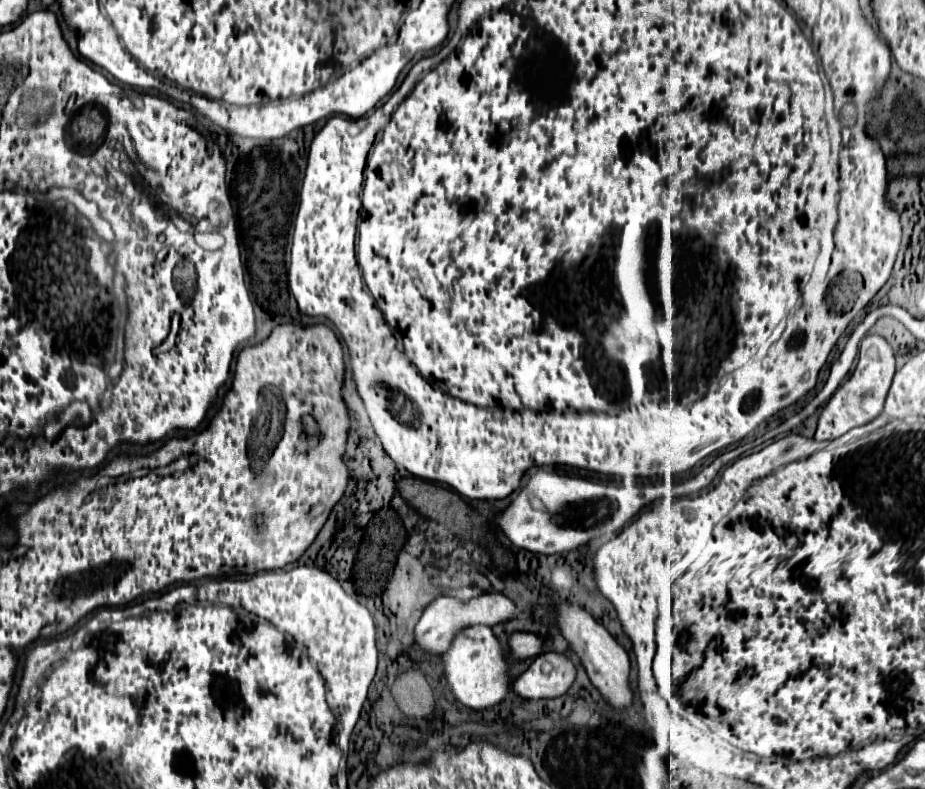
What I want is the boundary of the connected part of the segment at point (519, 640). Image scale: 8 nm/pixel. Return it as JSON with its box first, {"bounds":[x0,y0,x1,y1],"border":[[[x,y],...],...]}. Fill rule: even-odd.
{"bounds":[510,632,544,658],"border":[[[516,632],[510,636],[510,648],[518,658],[532,658],[542,652],[544,640],[532,632]]]}

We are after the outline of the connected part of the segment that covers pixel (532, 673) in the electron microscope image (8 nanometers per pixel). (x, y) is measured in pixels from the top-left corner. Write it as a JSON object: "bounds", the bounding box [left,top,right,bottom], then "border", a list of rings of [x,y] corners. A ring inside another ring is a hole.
{"bounds":[514,652,576,698],"border":[[[558,652],[540,654],[530,668],[516,678],[514,690],[518,696],[536,698],[558,698],[570,690],[576,680],[576,666],[570,658]]]}

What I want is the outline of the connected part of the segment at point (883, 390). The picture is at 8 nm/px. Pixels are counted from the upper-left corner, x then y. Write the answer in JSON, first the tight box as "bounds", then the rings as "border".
{"bounds":[814,336,894,440],"border":[[[866,336],[860,342],[860,352],[858,352],[858,364],[852,372],[852,376],[834,392],[834,396],[828,400],[828,404],[822,408],[820,420],[818,420],[818,430],[814,434],[816,440],[834,440],[842,434],[846,434],[848,430],[868,424],[870,420],[874,420],[884,406],[888,388],[892,384],[892,376],[894,376],[894,350],[890,348],[890,344],[882,338],[882,336]]]}

